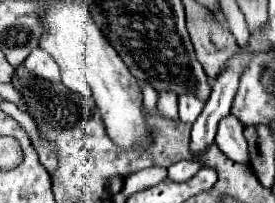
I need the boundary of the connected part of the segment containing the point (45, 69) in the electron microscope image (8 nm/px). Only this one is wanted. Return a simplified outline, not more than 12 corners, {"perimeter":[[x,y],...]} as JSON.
{"perimeter":[[36,47],[24,61],[32,75],[60,81],[58,63]]}

